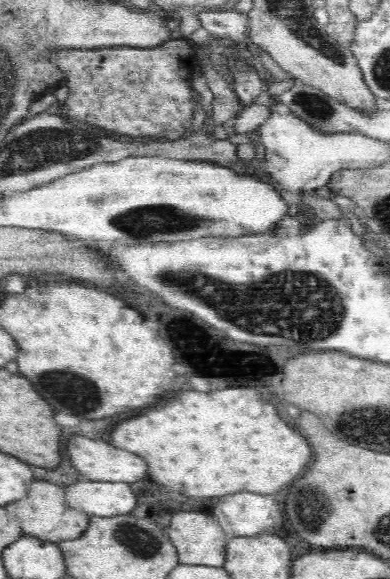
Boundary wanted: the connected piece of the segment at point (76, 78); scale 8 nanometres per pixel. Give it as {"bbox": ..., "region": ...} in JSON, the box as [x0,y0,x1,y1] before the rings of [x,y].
{"bbox":[51,35,198,141],"region":[[[176,35],[164,44],[153,47],[127,47],[64,49],[51,53],[52,64],[64,70],[65,85],[69,87],[64,104],[58,103],[54,109],[69,121],[95,125],[121,137],[159,137],[173,141],[188,134],[197,107],[197,92],[191,93],[193,69],[198,65],[195,43]]]}

